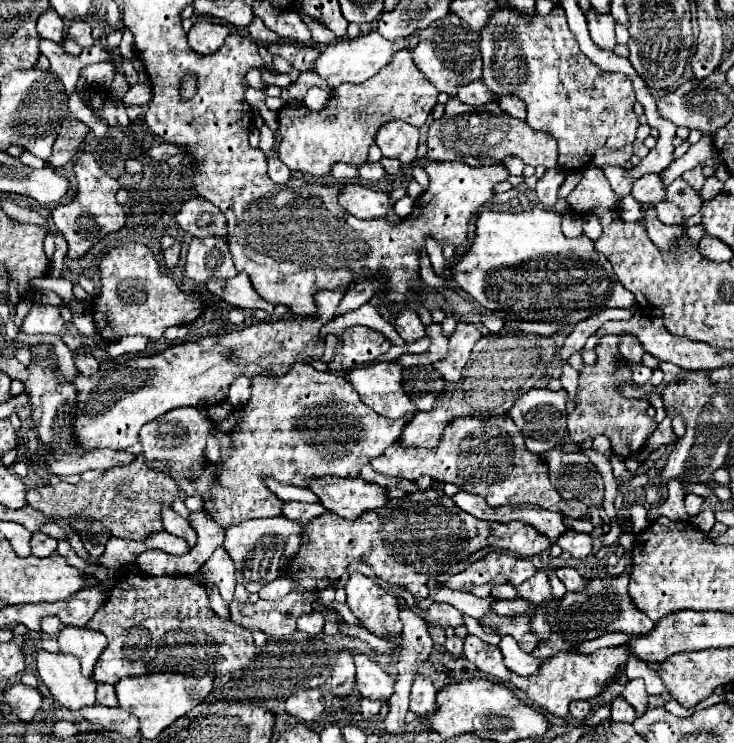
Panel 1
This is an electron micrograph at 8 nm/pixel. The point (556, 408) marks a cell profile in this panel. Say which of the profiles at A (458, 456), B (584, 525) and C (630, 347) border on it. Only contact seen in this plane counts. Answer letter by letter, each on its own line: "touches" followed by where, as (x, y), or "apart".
A: touches (523, 435)
B: apart
C: apart

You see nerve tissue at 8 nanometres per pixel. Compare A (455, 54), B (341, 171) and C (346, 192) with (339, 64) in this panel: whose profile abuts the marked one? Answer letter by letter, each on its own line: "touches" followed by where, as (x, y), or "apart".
A: touches (418, 41)
B: apart
C: apart

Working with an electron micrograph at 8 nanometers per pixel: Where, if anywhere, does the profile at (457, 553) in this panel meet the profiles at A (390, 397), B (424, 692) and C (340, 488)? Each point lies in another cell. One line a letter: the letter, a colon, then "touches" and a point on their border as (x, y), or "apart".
A: apart
B: apart
C: touches (360, 515)

